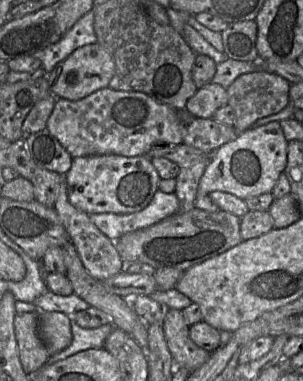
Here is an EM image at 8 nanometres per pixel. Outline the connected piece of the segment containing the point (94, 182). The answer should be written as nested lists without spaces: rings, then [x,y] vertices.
[[[114,154],[73,158],[65,179],[69,202],[87,214],[141,211],[151,202],[161,180],[149,157]]]

